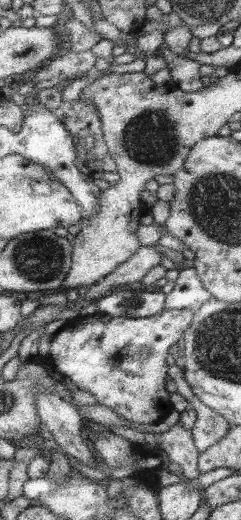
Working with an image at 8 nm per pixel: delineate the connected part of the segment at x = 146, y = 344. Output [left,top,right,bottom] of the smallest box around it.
[47,310,193,424]

